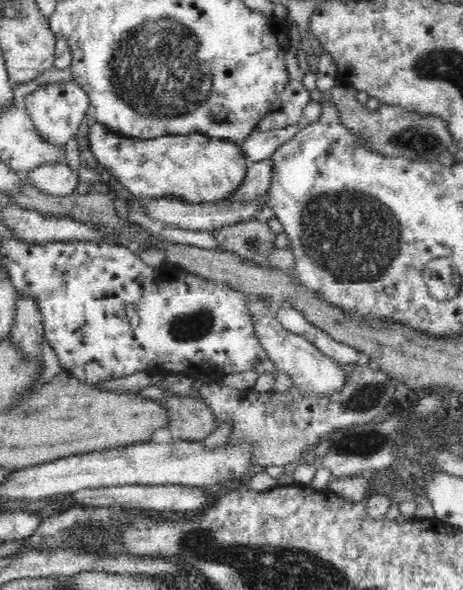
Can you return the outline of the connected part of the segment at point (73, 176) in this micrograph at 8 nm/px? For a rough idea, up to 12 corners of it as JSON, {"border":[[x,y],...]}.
{"border":[[65,161],[48,163],[22,175],[41,191],[72,194],[78,171]]}

